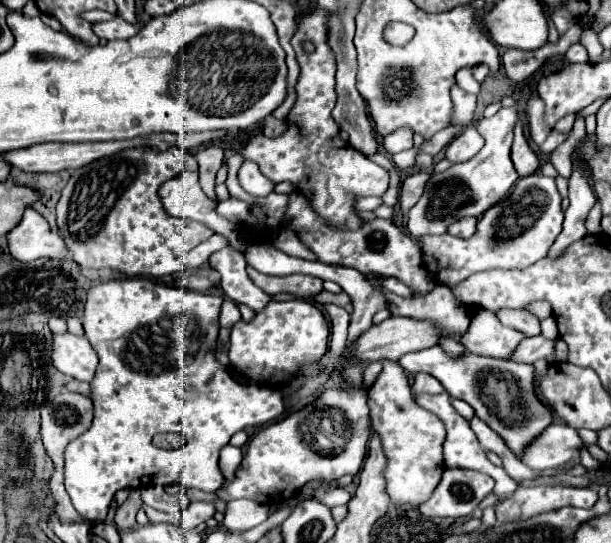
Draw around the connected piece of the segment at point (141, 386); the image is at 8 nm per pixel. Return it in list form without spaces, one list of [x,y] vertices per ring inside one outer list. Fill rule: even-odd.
[[[128,277],[119,280],[107,281],[107,283],[99,283],[95,287],[89,289],[87,293],[87,303],[85,303],[85,313],[83,313],[83,327],[85,327],[85,335],[89,339],[89,343],[93,345],[93,349],[99,355],[99,367],[95,373],[95,379],[91,381],[91,393],[93,393],[93,405],[95,405],[95,417],[93,417],[93,425],[91,429],[87,429],[83,435],[79,435],[75,441],[69,443],[69,447],[65,449],[65,489],[71,497],[73,507],[79,511],[81,517],[91,519],[91,521],[103,521],[107,511],[109,511],[109,503],[113,499],[113,495],[123,489],[123,487],[149,487],[149,485],[171,485],[171,483],[181,483],[185,489],[199,489],[199,491],[217,491],[225,477],[217,465],[219,461],[219,451],[221,447],[225,447],[229,443],[229,439],[247,427],[261,427],[273,419],[277,419],[283,411],[283,397],[275,391],[273,387],[267,385],[255,385],[255,389],[249,389],[243,383],[237,383],[229,371],[225,367],[221,367],[215,357],[215,341],[217,341],[217,333],[219,333],[219,307],[221,307],[223,299],[215,297],[215,295],[207,295],[207,293],[197,293],[197,291],[189,291],[189,289],[181,287],[169,287],[155,283],[149,278]],[[157,433],[181,433],[185,437],[185,447],[181,449],[153,449],[151,439]]]

